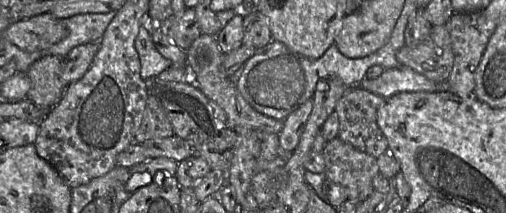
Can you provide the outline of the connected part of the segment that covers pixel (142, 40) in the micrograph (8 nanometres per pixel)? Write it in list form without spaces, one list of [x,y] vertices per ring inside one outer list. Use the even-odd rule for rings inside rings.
[[[147,17],[141,24],[135,39],[135,49],[140,60],[140,77],[143,80],[157,77],[172,65],[172,62],[164,58],[154,46],[151,30],[156,26],[157,24],[151,23]]]

